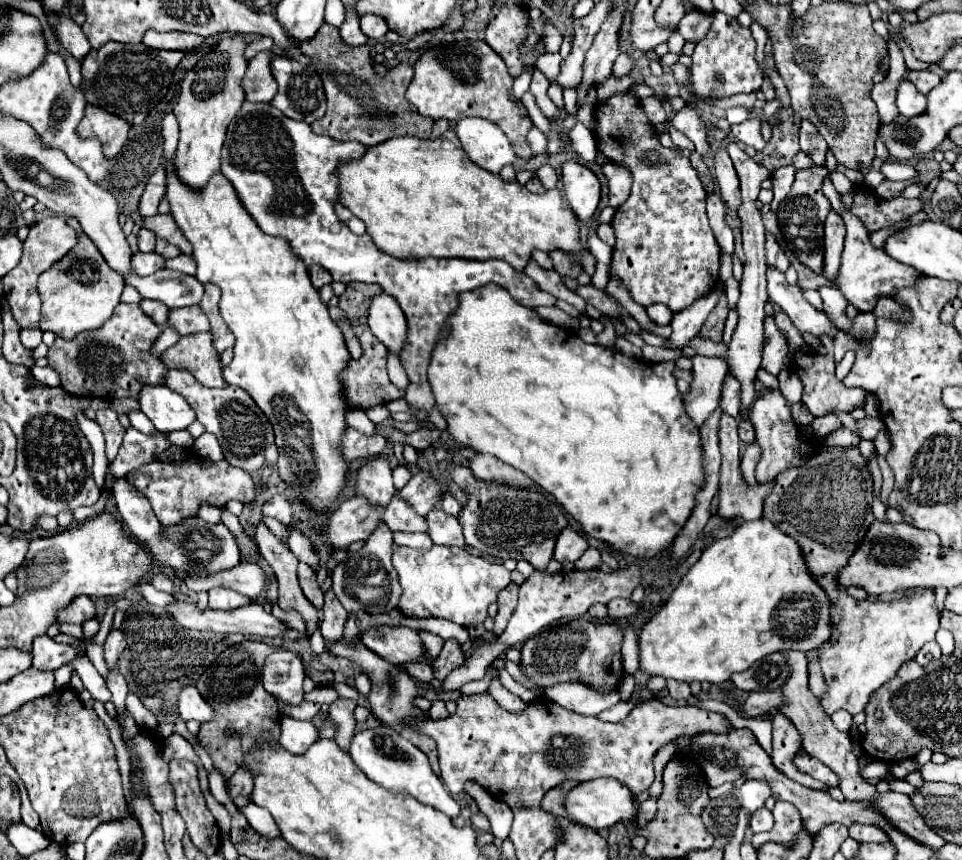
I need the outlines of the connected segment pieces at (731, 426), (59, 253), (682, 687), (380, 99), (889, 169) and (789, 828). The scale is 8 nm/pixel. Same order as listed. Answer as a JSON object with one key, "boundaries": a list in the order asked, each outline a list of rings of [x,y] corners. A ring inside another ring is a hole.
{"boundaries":[[[[723,413],[721,415],[721,429],[719,429],[719,445],[721,445],[721,481],[719,481],[719,511],[717,515],[727,521],[727,519],[761,519],[763,515],[763,503],[765,495],[773,489],[775,479],[758,484],[756,487],[749,487],[747,481],[741,475],[739,467],[739,437],[737,437],[737,419]]],[[[49,215],[49,217],[41,219],[39,223],[31,225],[29,235],[23,241],[23,257],[21,257],[19,265],[3,277],[5,297],[7,297],[7,303],[13,311],[13,317],[19,323],[19,327],[35,327],[39,323],[41,299],[37,293],[37,277],[45,269],[49,269],[55,261],[59,261],[63,255],[67,255],[73,245],[77,245],[77,233],[67,225],[67,217]]],[[[667,679],[667,689],[673,701],[677,701],[679,705],[685,705],[687,699],[691,697],[691,689],[687,683],[677,683],[675,679]]],[[[323,25],[317,35],[301,45],[301,53],[313,59],[313,67],[323,81],[327,95],[327,113],[325,117],[311,123],[313,131],[319,135],[329,135],[339,141],[361,141],[367,147],[383,143],[397,135],[415,135],[427,139],[431,135],[433,119],[419,115],[419,111],[405,99],[405,91],[413,79],[413,67],[401,63],[401,85],[391,81],[391,75],[379,77],[373,71],[369,57],[369,47],[349,47],[343,43],[339,29],[333,25]]],[[[885,161],[881,167],[881,173],[885,175],[885,179],[891,179],[891,181],[915,179],[915,169],[909,163],[899,163],[899,161]]],[[[777,801],[775,809],[775,825],[771,831],[767,833],[755,833],[751,843],[759,843],[759,841],[777,841],[777,843],[791,843],[797,833],[803,829],[801,823],[801,815],[797,811],[797,807],[793,807],[793,803],[785,803],[785,801]]]]}

